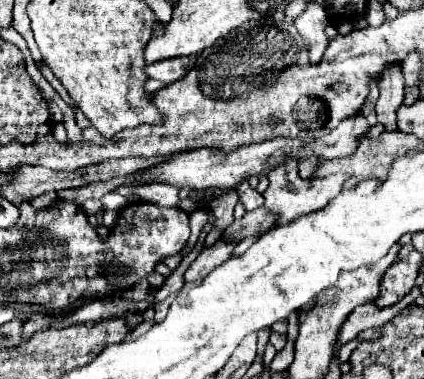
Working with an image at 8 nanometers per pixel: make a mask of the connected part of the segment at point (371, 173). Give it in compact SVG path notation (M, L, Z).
M398 131L382 133L378 139L362 137L358 139L358 147L350 157L342 157L334 161L318 159L312 179L326 177L328 173L334 171L342 171L350 175L350 179L346 179L342 185L344 189L354 189L364 179L384 181L390 161L398 155L404 155L404 145L400 145Z

